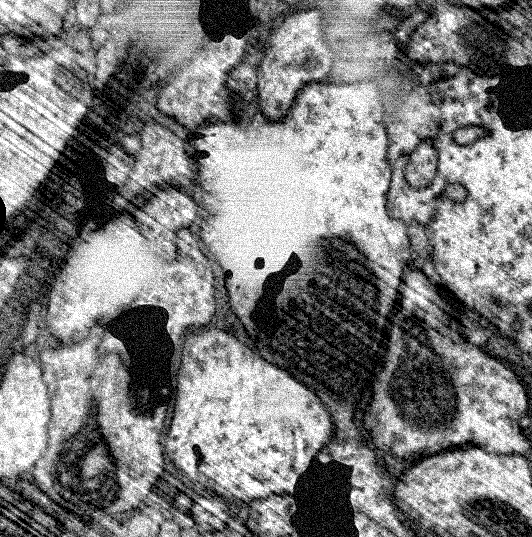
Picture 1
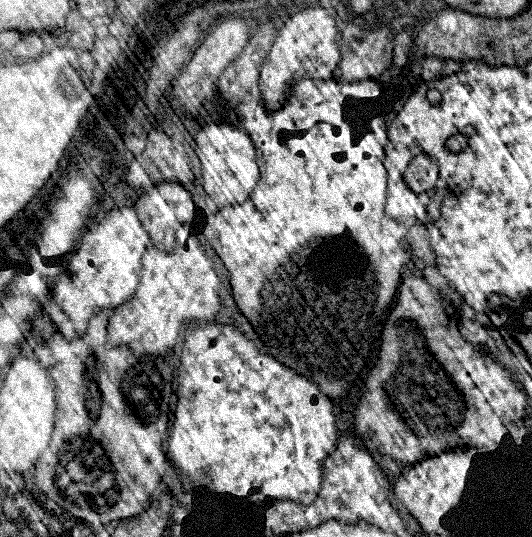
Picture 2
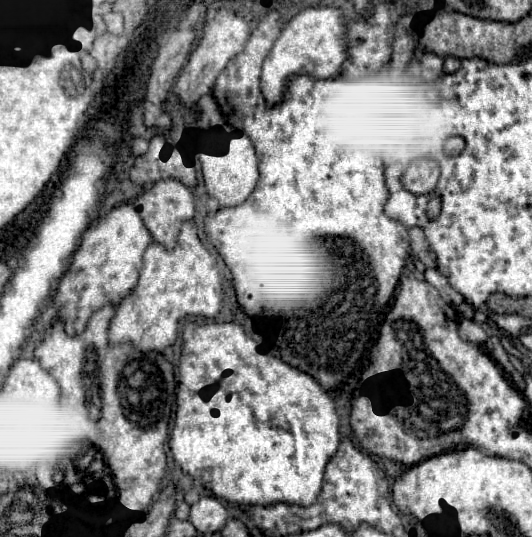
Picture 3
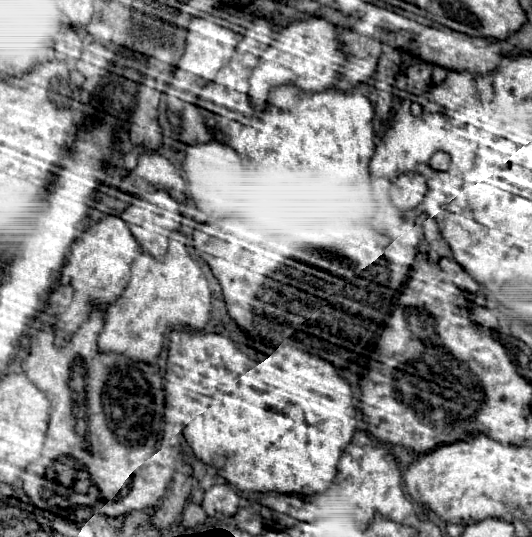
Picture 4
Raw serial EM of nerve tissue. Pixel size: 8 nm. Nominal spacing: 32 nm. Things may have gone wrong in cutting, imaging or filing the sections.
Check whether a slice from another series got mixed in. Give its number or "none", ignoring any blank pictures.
none

